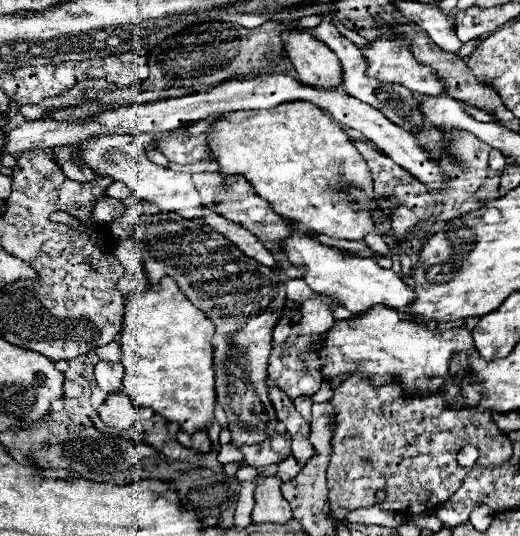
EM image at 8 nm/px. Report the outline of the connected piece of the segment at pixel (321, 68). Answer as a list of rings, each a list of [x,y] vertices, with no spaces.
[[[286,30],[284,48],[302,84],[326,90],[342,86],[342,64],[338,56],[308,30]]]

